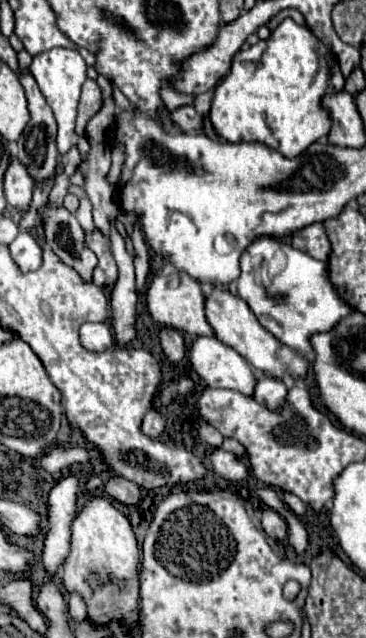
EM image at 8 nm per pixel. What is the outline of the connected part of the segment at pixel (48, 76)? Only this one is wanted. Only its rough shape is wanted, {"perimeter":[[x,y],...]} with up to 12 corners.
{"perimeter":[[72,49],[34,57],[30,73],[58,121],[58,151],[90,145],[74,131],[84,59]]}

